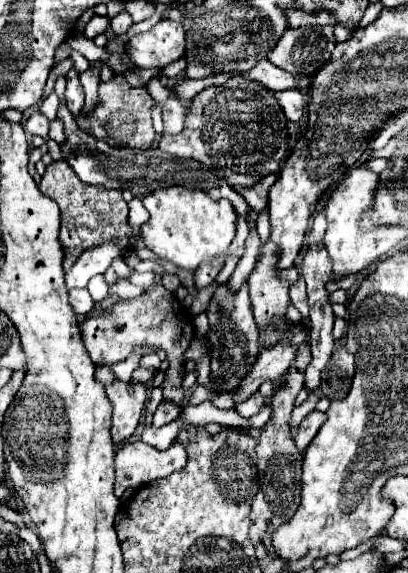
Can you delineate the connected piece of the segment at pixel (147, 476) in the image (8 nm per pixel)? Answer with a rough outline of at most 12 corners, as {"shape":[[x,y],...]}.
{"shape":[[143,441],[115,453],[115,495],[183,469],[177,441],[157,451]]}

